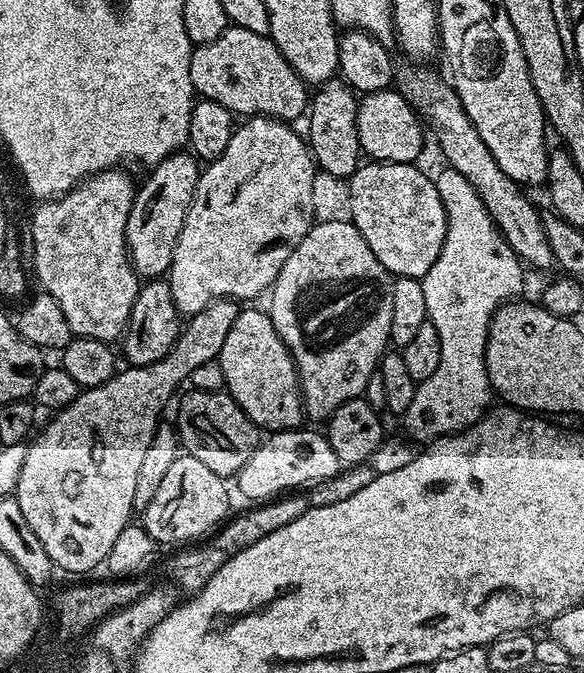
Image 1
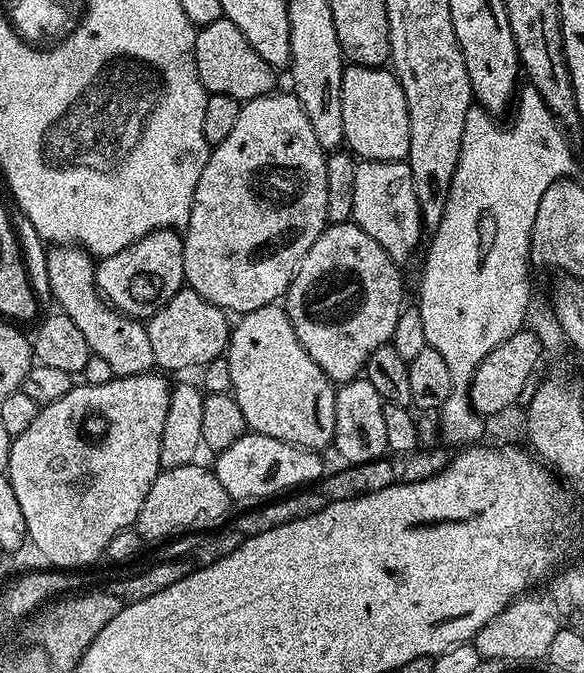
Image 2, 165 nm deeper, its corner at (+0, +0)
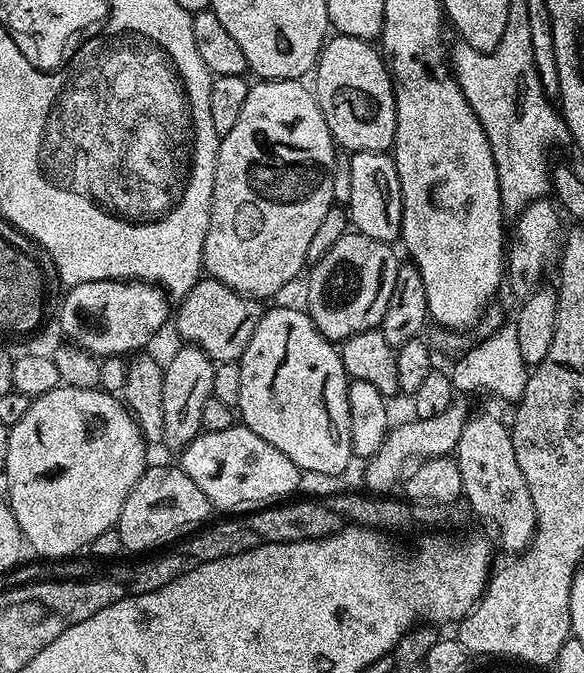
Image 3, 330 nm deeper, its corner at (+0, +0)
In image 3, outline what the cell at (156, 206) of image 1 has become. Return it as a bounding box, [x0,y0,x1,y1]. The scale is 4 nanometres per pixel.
[60,280,170,358]

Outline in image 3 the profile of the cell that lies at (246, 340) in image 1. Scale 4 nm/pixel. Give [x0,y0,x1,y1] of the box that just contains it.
[238,307,354,476]

